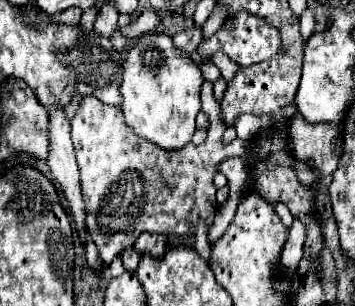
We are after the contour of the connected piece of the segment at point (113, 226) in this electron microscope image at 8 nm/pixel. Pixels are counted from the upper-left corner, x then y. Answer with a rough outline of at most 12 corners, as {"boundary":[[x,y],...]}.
{"boundary":[[212,83],[202,145],[160,151],[120,107],[72,117],[88,231],[108,265],[142,231],[214,221],[224,143]]}

